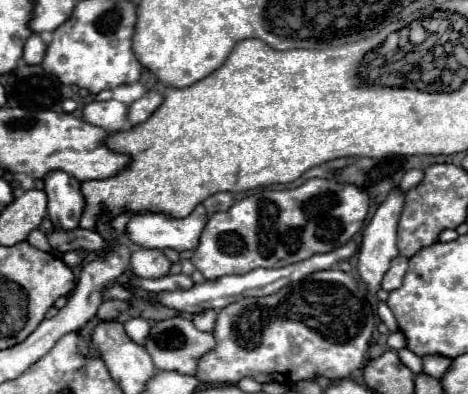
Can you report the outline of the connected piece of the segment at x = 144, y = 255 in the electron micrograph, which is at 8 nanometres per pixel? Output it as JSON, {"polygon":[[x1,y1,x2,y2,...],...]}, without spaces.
{"polygon":[[137,249,131,255,131,269,139,277,155,279,169,273,171,261,163,255,163,251,157,249]]}

